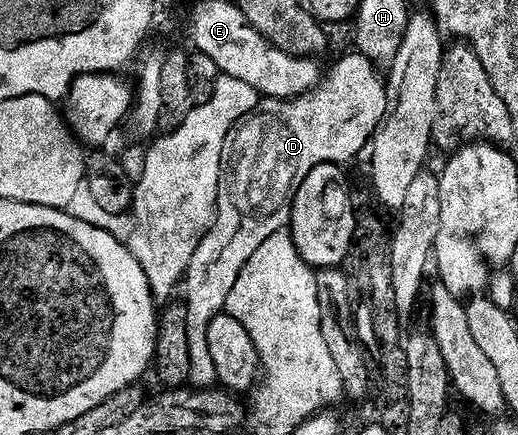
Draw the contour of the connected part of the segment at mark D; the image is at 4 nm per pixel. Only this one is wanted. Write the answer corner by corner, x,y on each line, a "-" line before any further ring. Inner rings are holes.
351,51
342,57
331,69
324,84
304,97
292,101
259,100
258,105
246,117
241,117
232,127
224,143
220,163
220,191
218,192
218,214
214,225
204,235
196,255
192,255
190,266
184,278
184,304
188,311
188,352
192,358
189,384
197,389
212,389
218,385
216,362
212,360
212,350
208,348
208,331
212,319
226,312
228,295
236,287
236,279
244,271
248,259
260,251
264,239
283,232
289,226
296,191
300,183
308,179
308,174
321,165
345,166
346,161
358,157
362,148
371,144
372,138
382,125
386,112
390,110
388,81
375,65
362,53

